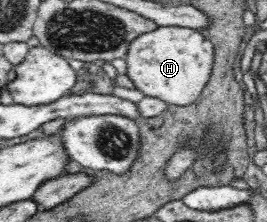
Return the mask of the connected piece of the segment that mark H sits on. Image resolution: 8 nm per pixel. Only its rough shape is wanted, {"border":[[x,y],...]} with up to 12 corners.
{"border":[[158,26],[129,44],[126,75],[174,106],[201,95],[214,47],[200,30]]}

